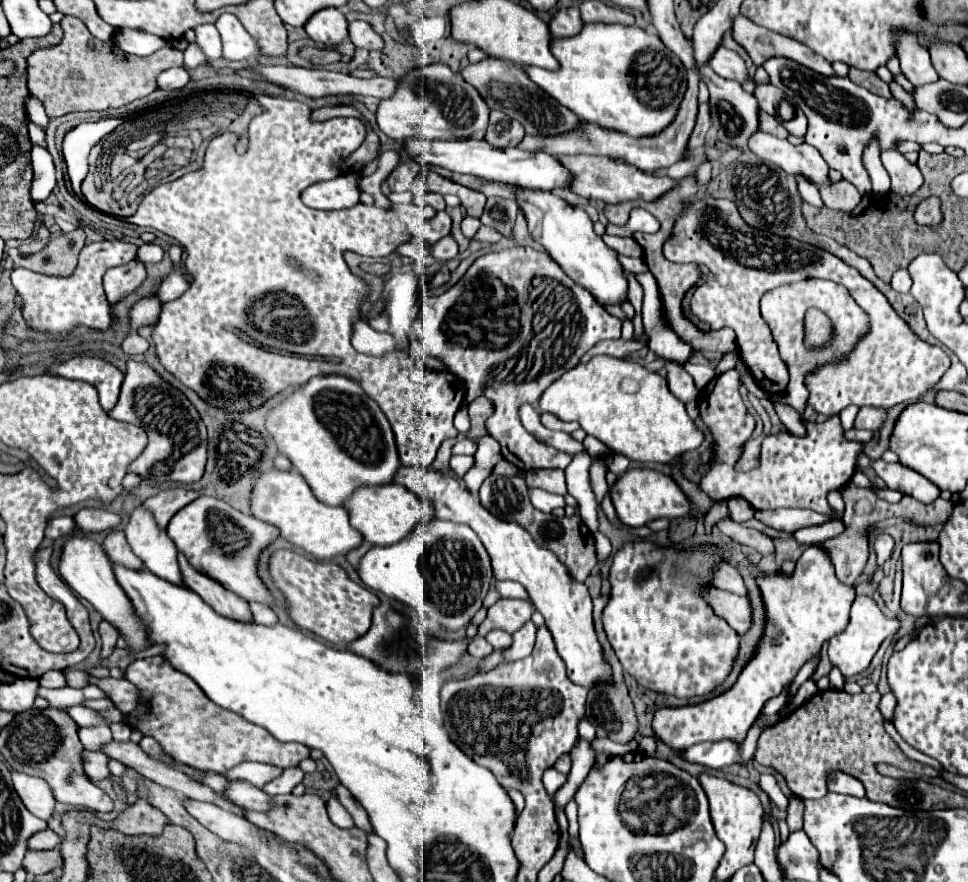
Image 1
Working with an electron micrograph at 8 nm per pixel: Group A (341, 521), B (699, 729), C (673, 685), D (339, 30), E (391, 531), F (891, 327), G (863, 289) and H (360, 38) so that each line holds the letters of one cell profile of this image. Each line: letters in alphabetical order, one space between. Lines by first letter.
A
B
C
D
E
F G
H

